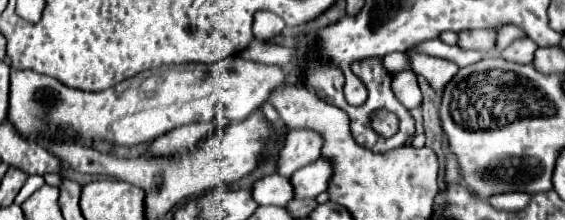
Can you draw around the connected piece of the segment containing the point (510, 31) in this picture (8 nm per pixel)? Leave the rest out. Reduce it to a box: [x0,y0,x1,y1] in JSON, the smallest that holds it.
[496,25,524,51]

